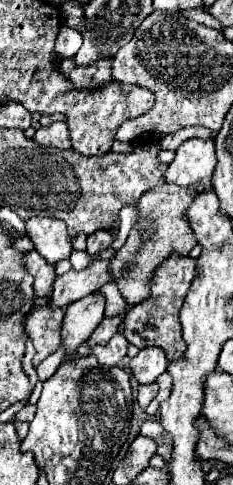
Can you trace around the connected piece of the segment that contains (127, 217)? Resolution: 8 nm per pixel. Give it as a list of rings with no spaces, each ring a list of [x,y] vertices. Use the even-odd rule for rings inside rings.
[[[125,206],[123,210],[121,210],[121,226],[119,226],[119,232],[117,232],[117,238],[115,238],[115,242],[113,242],[113,250],[119,250],[123,244],[125,244],[125,240],[127,240],[127,234],[129,234],[129,230],[131,230],[131,226],[135,224],[135,218],[137,218],[137,212],[135,212],[135,206]]]

